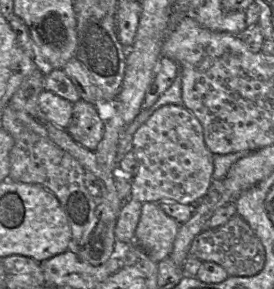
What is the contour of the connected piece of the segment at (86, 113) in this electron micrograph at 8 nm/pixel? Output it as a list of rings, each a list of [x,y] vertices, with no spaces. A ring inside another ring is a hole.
[[[81,99],[73,104],[72,119],[66,130],[79,145],[96,152],[103,138],[104,127],[105,122],[94,104]]]

